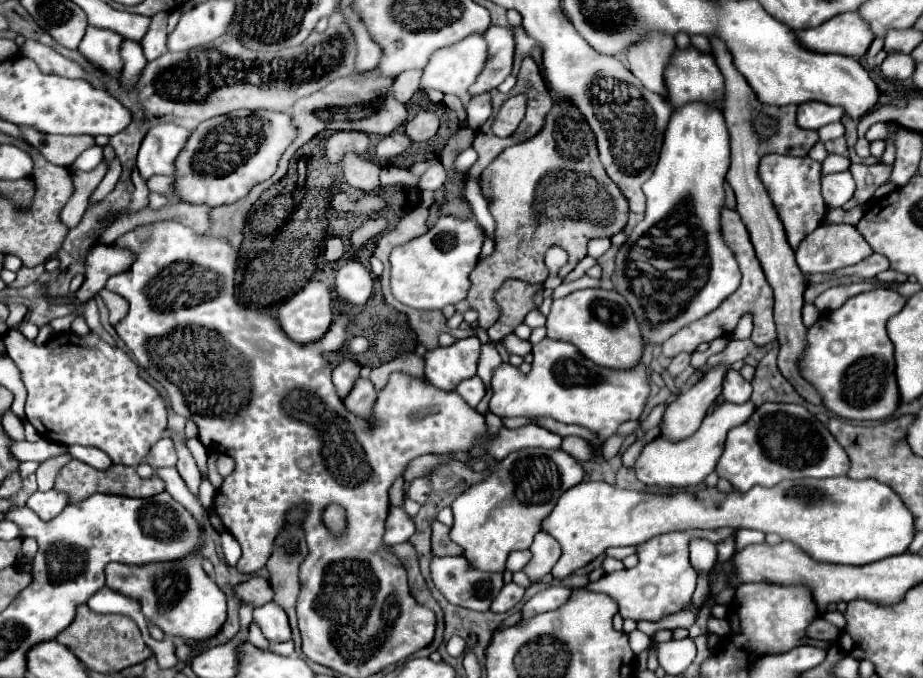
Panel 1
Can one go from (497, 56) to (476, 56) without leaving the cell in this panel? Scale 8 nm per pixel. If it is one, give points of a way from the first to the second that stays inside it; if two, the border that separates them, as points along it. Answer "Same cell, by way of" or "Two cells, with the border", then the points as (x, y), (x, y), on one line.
Two cells, with the border (468, 96), (468, 88), (474, 84), (477, 77), (483, 72), (487, 62), (488, 47), (484, 38), (484, 32)

